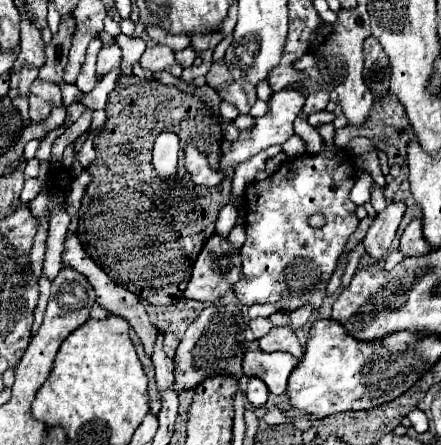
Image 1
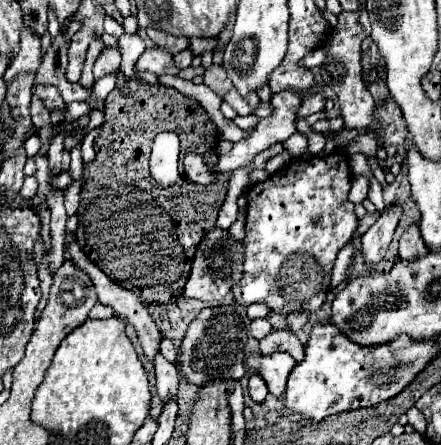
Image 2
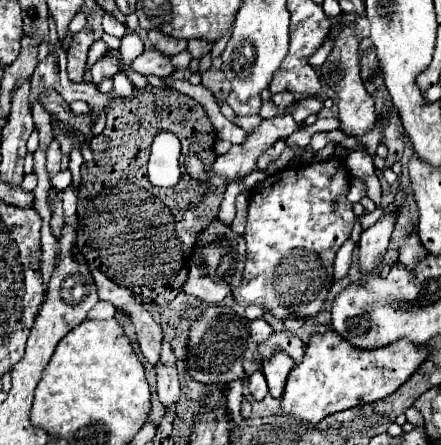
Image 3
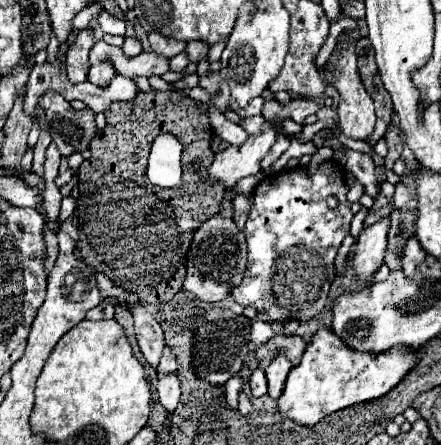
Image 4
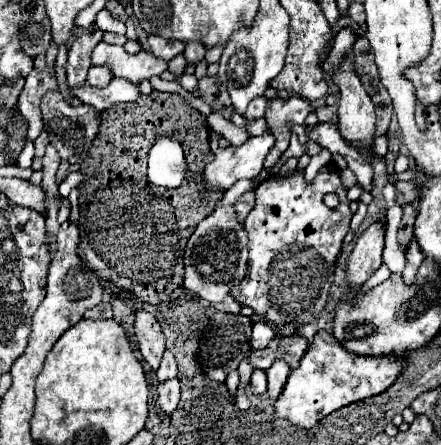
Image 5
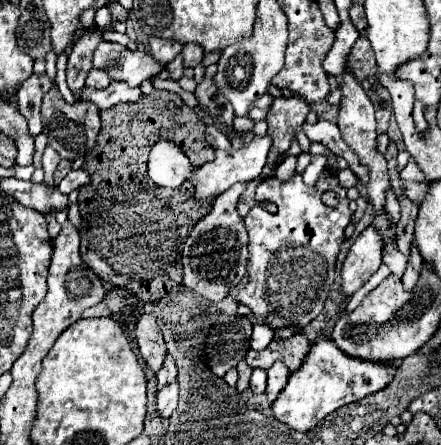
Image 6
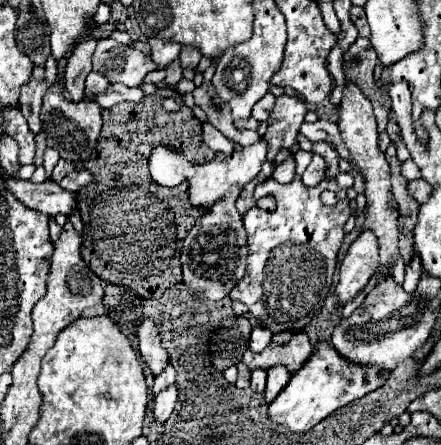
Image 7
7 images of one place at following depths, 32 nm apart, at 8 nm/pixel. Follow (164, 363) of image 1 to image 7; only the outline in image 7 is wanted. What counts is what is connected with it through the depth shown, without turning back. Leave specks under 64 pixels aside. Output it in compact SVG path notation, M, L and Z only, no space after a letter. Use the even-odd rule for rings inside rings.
M176 384L158 392L156 400L154 400L154 418L160 420L160 422L166 422L168 416L172 414L172 410L174 410L174 406L176 406L176 400L178 400Z

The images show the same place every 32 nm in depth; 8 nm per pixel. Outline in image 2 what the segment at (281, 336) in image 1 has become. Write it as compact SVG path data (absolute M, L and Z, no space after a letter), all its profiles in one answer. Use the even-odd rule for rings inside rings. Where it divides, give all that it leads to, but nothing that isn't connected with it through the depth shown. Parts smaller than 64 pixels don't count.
M288 328L284 330L272 330L268 336L260 340L260 352L272 354L272 352L288 352L296 362L302 362L304 346L296 338L296 334Z

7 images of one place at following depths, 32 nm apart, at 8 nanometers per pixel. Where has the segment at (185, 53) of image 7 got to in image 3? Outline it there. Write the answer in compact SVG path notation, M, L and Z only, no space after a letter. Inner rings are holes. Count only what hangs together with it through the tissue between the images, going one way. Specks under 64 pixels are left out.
M188 40L188 52L192 58L202 58L212 50L212 44L208 40Z

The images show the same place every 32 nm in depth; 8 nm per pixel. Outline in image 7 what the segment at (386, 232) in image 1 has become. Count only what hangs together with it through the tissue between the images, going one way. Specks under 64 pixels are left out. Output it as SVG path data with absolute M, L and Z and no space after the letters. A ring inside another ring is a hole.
M364 230L350 246L340 266L340 282L336 288L338 302L350 302L372 278L380 264L378 238L372 230Z

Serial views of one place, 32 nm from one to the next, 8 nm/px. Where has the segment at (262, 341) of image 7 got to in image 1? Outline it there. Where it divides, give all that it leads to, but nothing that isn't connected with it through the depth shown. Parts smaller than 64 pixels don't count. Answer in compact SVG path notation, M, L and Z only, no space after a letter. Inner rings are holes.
M252 318L250 328L254 332L254 338L260 340L262 336L266 336L272 330L272 322L270 322L270 318Z

